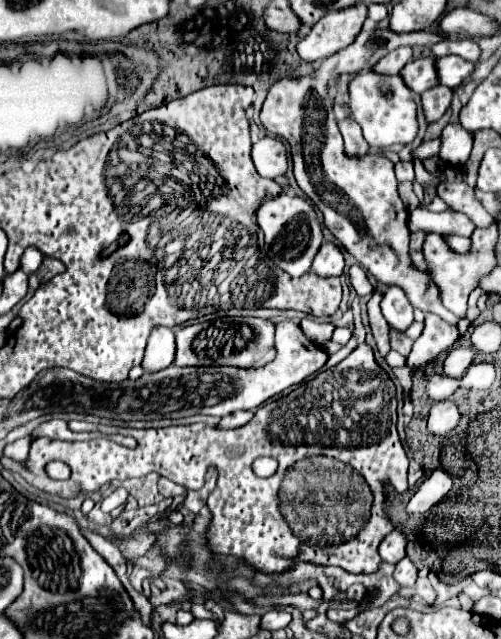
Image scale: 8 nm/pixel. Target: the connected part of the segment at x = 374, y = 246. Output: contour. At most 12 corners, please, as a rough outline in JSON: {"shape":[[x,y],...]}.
{"shape":[[363,30],[305,78],[275,82],[267,132],[299,188],[381,284],[457,326],[409,260],[393,162],[351,158],[327,84],[447,34]]}

